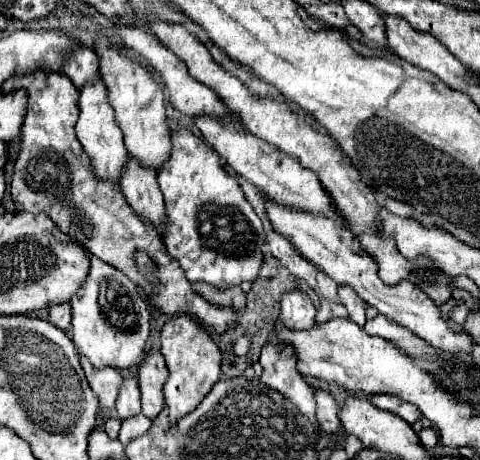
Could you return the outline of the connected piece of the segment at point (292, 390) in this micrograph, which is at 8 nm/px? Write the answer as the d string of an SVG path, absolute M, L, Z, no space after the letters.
M271 337L267 345L261 351L259 359L263 367L261 383L267 383L267 387L283 391L287 399L291 399L307 419L311 419L317 425L315 419L315 397L311 391L311 385L295 371L295 363L291 363L291 355L287 351L275 351L275 343L271 343Z

